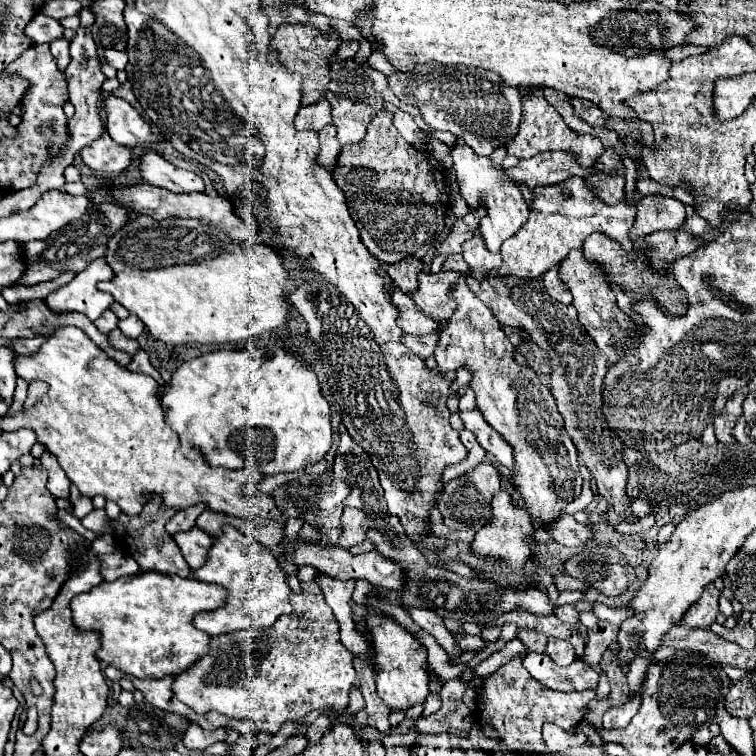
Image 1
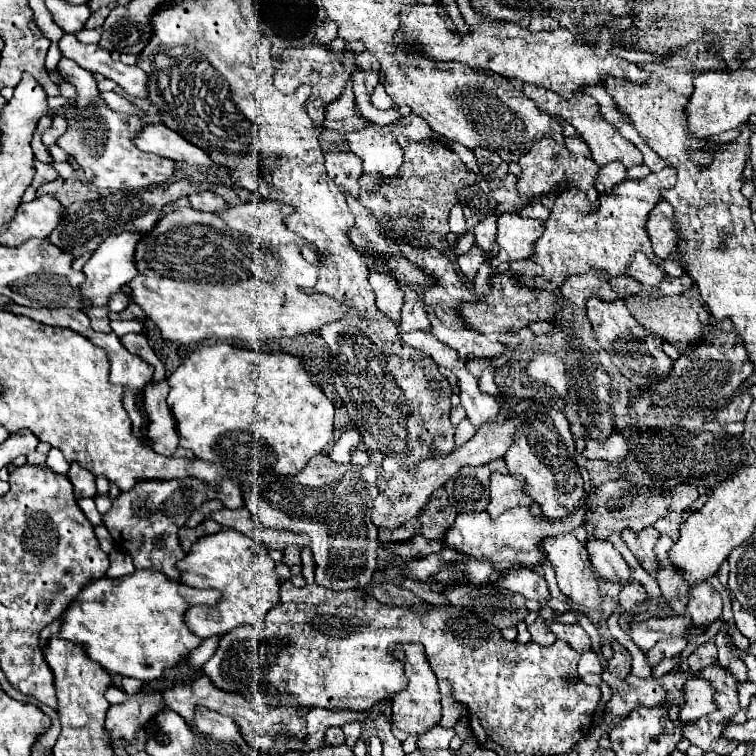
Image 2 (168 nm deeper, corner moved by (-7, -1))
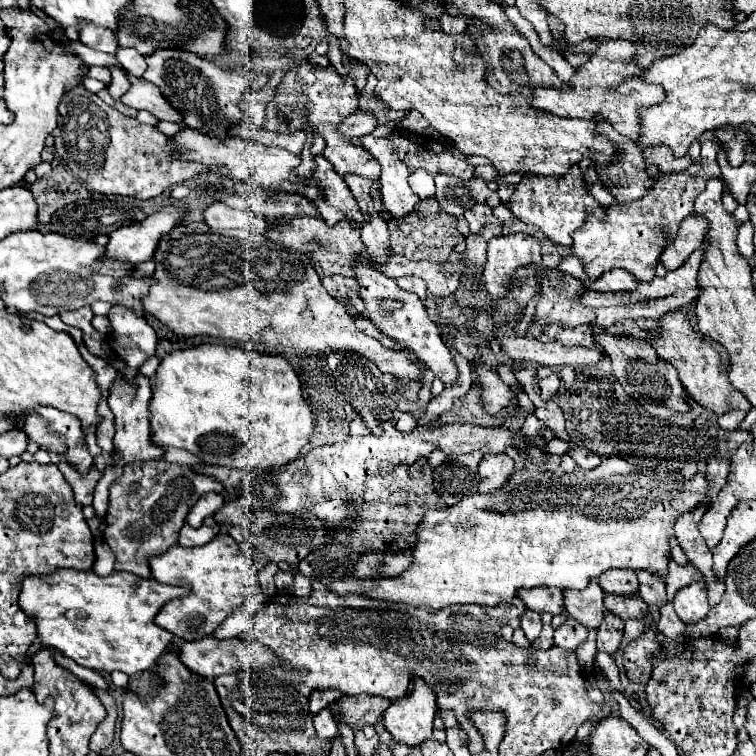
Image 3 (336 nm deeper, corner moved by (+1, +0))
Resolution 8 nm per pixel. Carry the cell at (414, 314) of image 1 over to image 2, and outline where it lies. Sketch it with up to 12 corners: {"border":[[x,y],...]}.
{"border":[[370,269],[376,303],[398,323],[404,291],[388,273]]}

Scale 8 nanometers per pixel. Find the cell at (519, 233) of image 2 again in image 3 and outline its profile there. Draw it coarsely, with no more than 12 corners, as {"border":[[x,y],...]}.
{"border":[[526,234],[488,242],[482,282],[506,298],[518,268],[540,264],[540,242]]}

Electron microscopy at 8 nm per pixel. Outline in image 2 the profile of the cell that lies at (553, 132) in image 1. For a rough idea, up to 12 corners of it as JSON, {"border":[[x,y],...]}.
{"border":[[582,137],[538,139],[520,157],[518,191],[538,197],[556,187],[586,191],[600,167]]}

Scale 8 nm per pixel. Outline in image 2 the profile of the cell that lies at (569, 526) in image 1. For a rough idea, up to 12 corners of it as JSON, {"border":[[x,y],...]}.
{"border":[[586,541],[596,577],[626,583],[628,565],[612,543]]}

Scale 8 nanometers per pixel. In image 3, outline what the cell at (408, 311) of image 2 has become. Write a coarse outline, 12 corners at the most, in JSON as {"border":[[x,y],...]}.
{"border":[[415,276],[397,279],[397,284],[403,290],[412,290],[426,298],[425,282]]}

